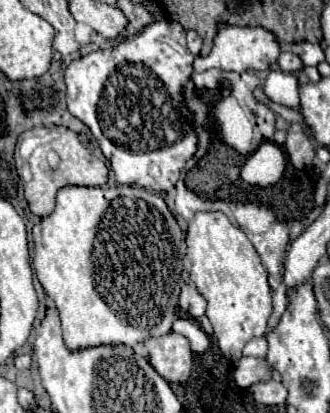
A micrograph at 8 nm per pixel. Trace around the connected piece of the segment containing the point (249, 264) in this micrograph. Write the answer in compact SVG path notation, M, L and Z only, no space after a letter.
M199 211L187 229L187 257L191 259L191 281L207 299L207 311L215 339L225 357L237 361L241 349L253 337L263 337L271 315L271 287L261 259L229 217L221 211Z

